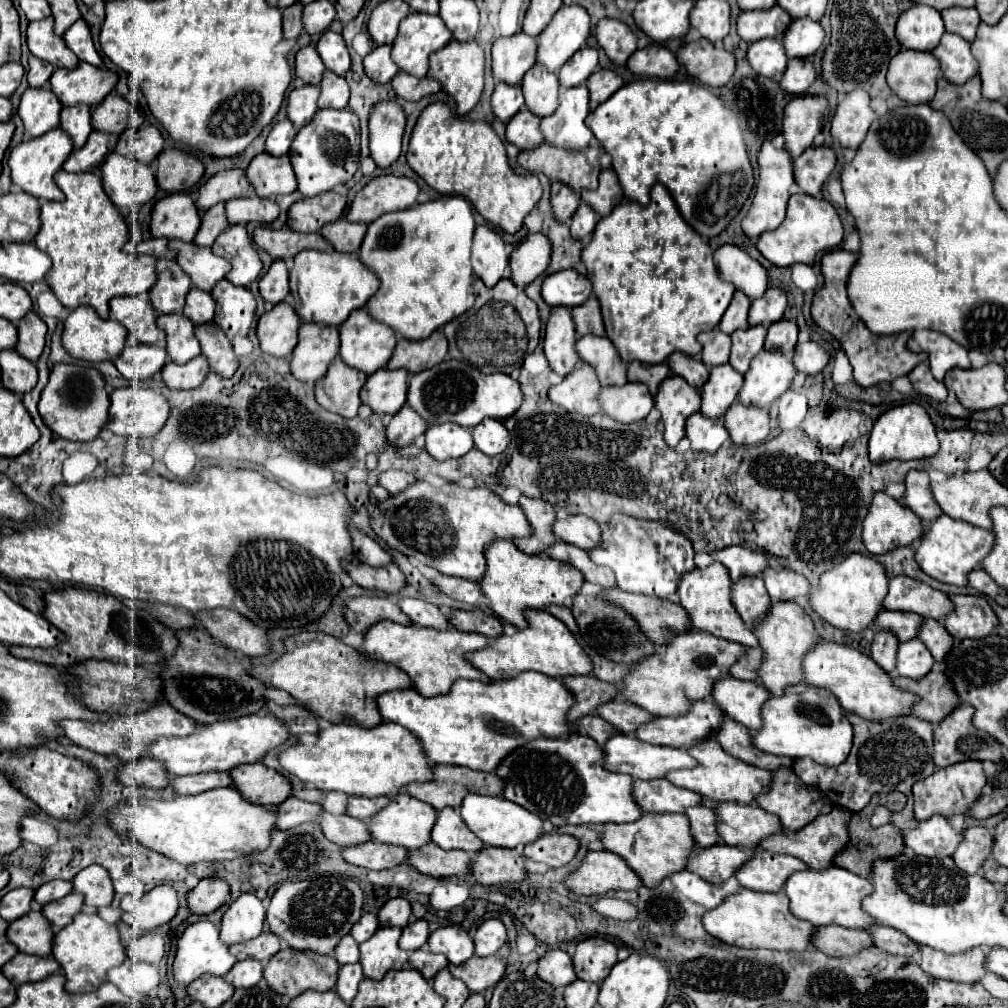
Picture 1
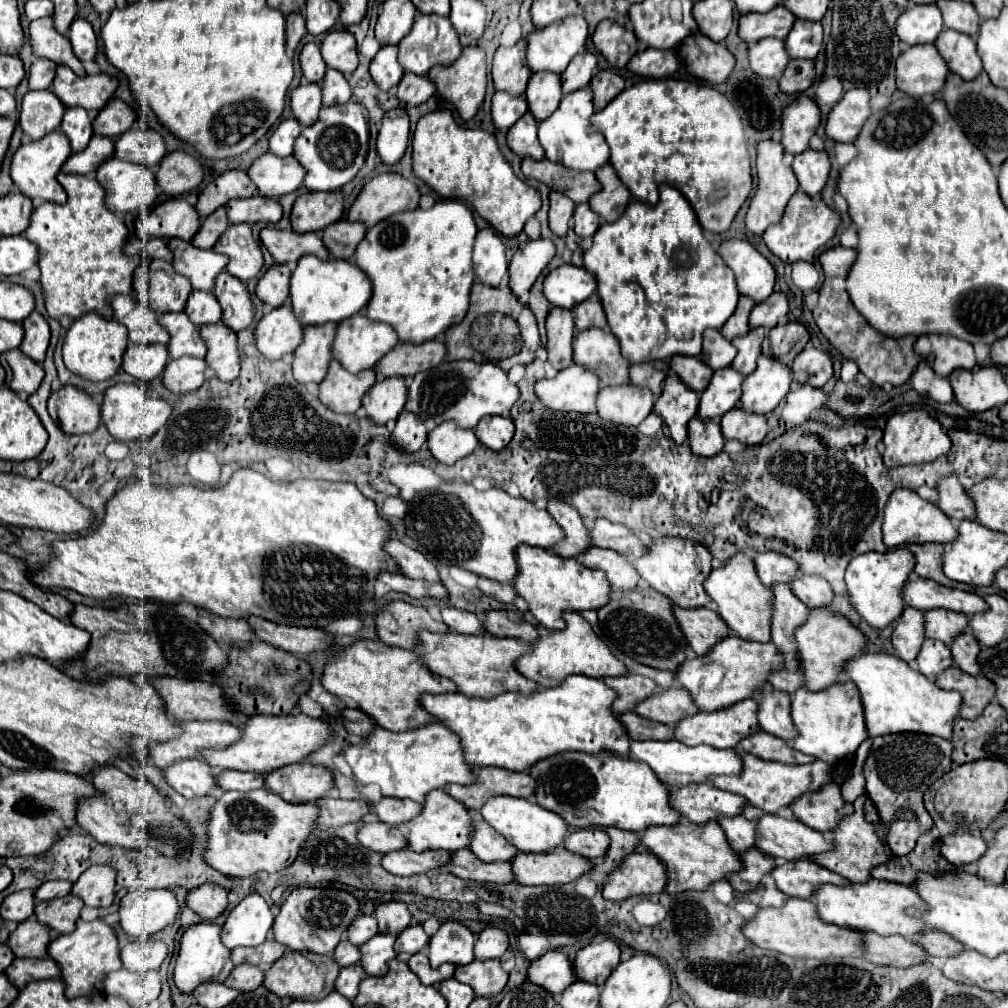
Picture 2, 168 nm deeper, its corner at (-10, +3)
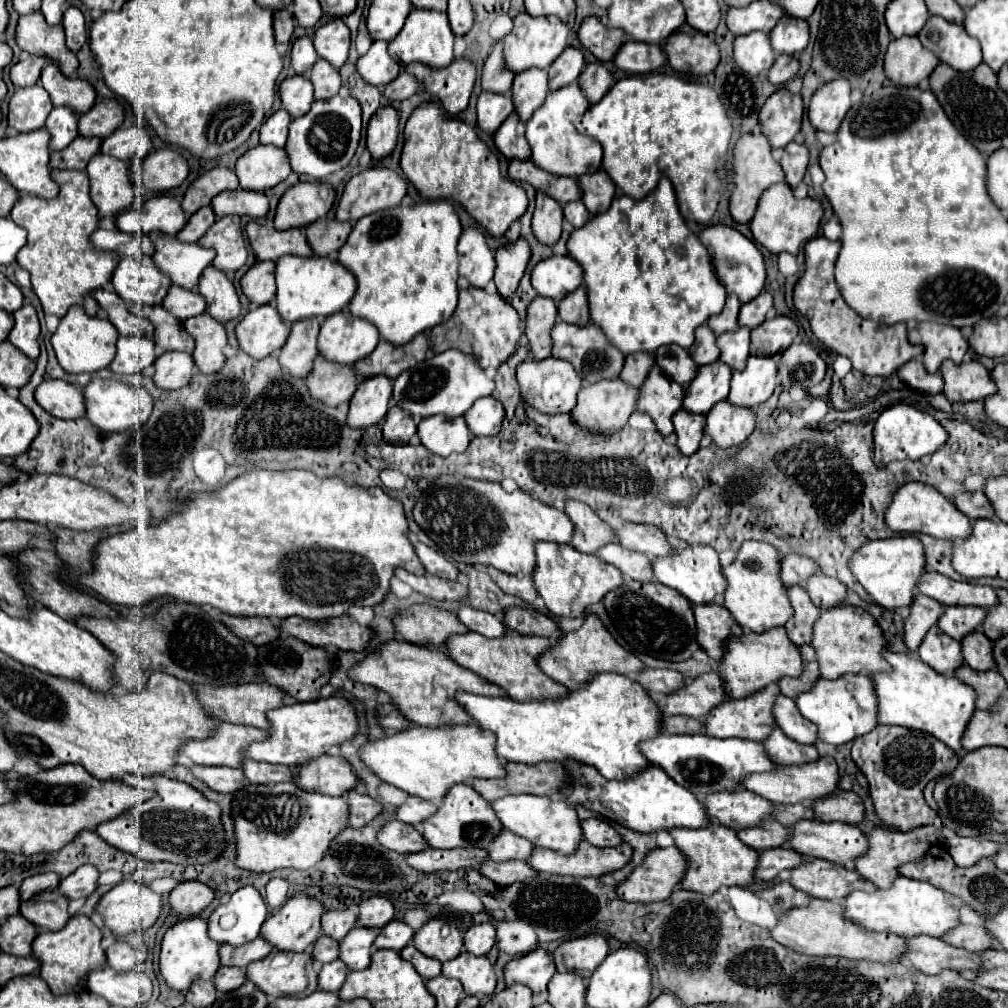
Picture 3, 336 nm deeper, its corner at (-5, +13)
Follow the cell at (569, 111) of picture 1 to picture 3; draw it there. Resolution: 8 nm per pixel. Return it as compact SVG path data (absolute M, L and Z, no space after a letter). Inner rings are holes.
M577 82L561 90L549 92L545 104L537 108L537 112L533 112L533 116L525 124L525 138L529 140L531 160L533 164L537 164L537 168L543 168L545 172L555 176L571 176L571 178L579 178L583 174L597 172L597 168L601 168L601 144L593 138L581 136L571 122L573 116L585 114L587 108L589 100L581 92Z

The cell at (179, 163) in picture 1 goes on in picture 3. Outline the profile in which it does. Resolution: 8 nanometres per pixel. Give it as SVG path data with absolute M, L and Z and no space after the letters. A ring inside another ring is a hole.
M161 148L151 152L143 160L141 186L153 192L167 192L177 188L189 174L187 160L171 148Z

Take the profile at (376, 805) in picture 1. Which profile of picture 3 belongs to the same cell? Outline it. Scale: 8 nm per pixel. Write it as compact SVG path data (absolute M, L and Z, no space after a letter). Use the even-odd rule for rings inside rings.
M409 796L405 804L399 806L397 810L397 820L403 820L407 824L419 826L421 820L427 820L429 816L433 816L433 812L437 812L437 804L435 802L427 802L423 798L417 796Z

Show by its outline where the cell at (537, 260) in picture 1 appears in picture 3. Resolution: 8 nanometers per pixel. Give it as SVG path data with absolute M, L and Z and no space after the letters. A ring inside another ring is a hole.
M517 240L513 244L507 244L507 246L501 246L497 252L495 252L495 260L497 260L497 266L495 266L495 286L497 286L497 292L501 294L501 298L509 298L517 286L519 286L519 280L525 272L525 266L531 258L531 250L529 250L529 244L525 240Z

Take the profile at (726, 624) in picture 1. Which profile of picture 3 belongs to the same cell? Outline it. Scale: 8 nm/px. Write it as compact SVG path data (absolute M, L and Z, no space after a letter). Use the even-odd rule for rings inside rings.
M743 542L739 548L737 560L723 568L723 574L727 578L727 590L725 590L725 608L731 612L731 616L741 624L745 632L765 632L775 626L783 626L789 616L793 616L793 608L789 604L789 596L785 586L779 578L779 564L781 554L765 544L765 542Z

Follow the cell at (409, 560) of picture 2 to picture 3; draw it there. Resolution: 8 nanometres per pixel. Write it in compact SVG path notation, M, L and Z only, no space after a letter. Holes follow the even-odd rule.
M421 542L415 544L415 552L419 556L419 560L423 562L425 570L433 576L439 576L439 578L445 578L445 580L457 580L459 578L459 570L455 568L452 561L441 552L433 549L432 547L425 546Z

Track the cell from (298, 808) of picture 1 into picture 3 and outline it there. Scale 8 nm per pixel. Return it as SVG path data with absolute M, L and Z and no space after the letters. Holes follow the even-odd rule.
M351 790L345 794L349 800L349 826L363 828L363 824L369 824L373 818L377 818L383 812L383 804L373 800L367 794L359 794L357 790Z

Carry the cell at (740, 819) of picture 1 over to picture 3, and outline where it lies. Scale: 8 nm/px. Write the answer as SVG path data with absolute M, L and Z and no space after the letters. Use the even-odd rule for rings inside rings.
M801 820L791 828L793 836L789 838L789 844L795 852L803 854L803 856L811 856L811 858L825 858L829 862L841 864L841 866L851 866L853 860L865 856L865 852L869 850L869 840L867 836L859 830L859 826L847 826L843 822L821 822L821 820Z

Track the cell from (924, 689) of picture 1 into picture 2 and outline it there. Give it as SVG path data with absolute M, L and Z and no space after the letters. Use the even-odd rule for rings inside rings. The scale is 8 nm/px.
M950 666L936 678L936 686L942 690L956 690L962 694L960 718L976 718L982 714L984 706L994 700L996 688L984 676L970 676L962 672L958 666Z

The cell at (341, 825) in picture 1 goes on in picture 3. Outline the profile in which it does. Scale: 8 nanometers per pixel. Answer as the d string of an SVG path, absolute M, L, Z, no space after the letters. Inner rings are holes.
M391 820L381 828L379 842L385 848L395 850L399 854L423 852L425 848L431 848L429 844L425 844L425 838L421 836L421 832L415 826L399 822L399 820Z

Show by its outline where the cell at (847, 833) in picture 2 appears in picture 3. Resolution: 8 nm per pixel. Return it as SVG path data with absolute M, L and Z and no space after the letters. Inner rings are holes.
M921 826L909 832L897 832L897 830L873 830L867 834L869 838L869 852L867 856L861 856L855 860L855 870L861 872L861 876L869 882L873 882L879 888L891 888L893 880L899 876L897 868L905 862L917 862L923 860L929 852L929 848L937 842L941 842L939 838L939 830L935 826Z

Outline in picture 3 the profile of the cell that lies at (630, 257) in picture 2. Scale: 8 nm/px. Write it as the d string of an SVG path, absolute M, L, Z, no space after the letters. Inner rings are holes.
M661 178L657 188L643 200L629 196L615 198L607 212L591 218L585 228L571 232L567 250L569 256L573 256L573 260L577 260L585 272L589 316L597 326L603 328L605 336L609 336L609 342L625 356L633 352L655 352L665 344L689 348L695 340L695 328L701 326L709 316L723 310L727 292L715 278L711 256L701 240L695 234L689 238L689 234L691 232L679 214L673 186L667 178Z

